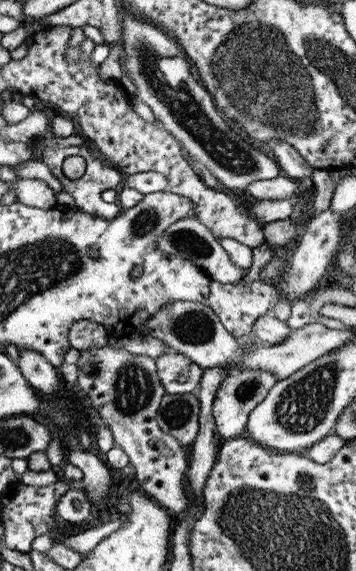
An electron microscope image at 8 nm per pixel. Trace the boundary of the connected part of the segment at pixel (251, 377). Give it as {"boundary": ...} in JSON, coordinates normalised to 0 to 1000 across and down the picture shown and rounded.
{"boundary":[[[697,644],[649,653],[618,667],[618,678],[607,681],[593,709],[593,725],[618,776],[685,764],[697,725],[736,702],[736,697],[775,669],[775,658],[764,653]]]}

